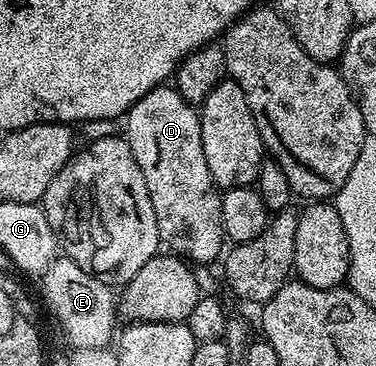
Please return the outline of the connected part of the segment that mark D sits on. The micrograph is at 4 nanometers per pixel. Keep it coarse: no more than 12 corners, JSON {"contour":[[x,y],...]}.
{"contour":[[162,84],[127,111],[159,240],[210,263],[224,236],[199,112]]}

